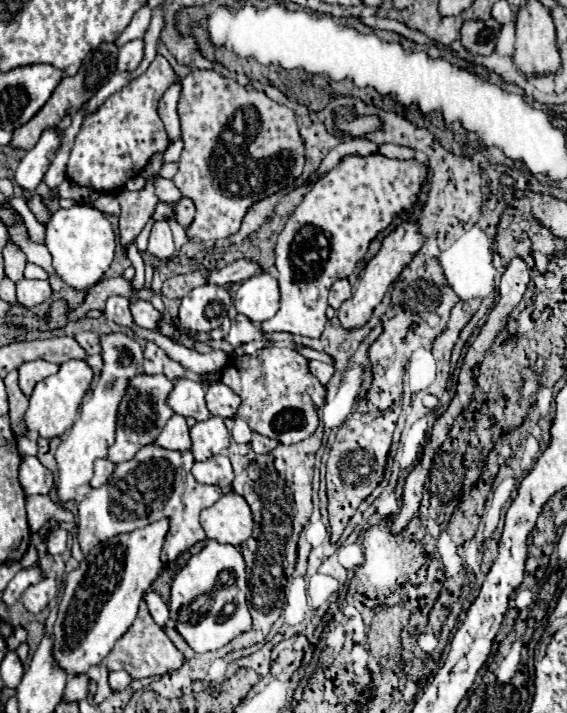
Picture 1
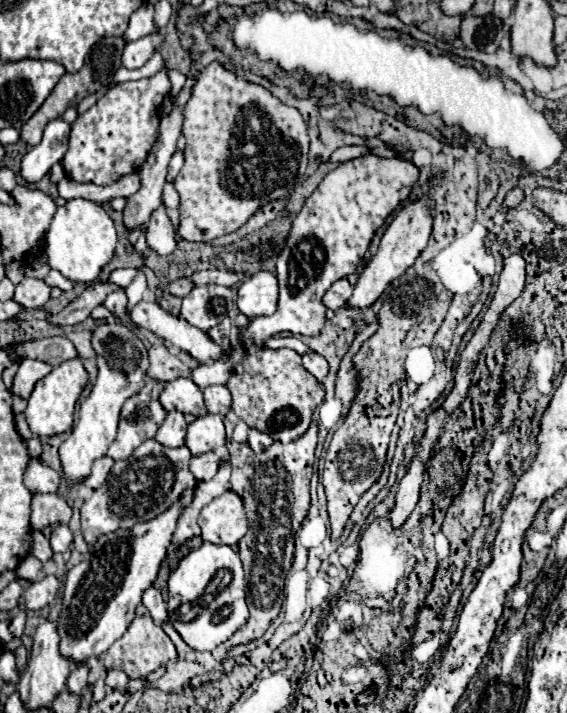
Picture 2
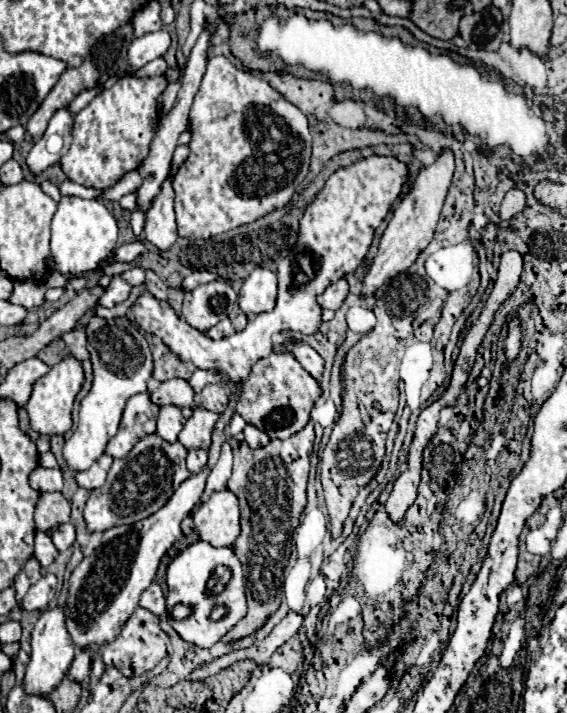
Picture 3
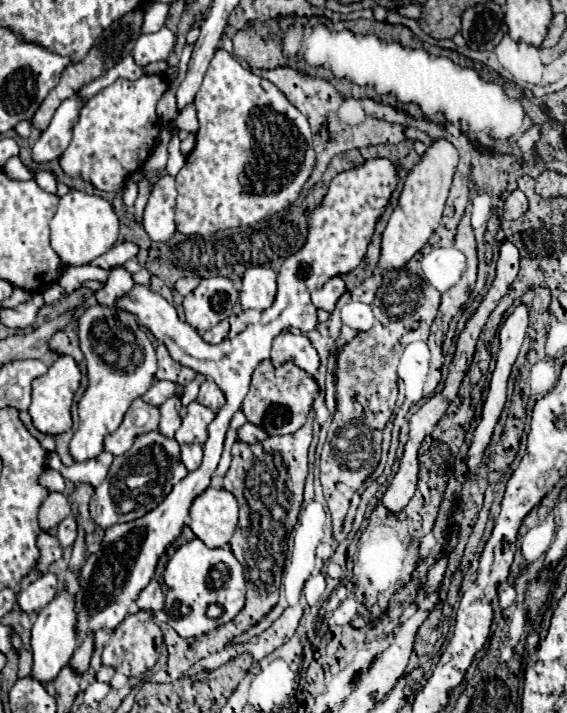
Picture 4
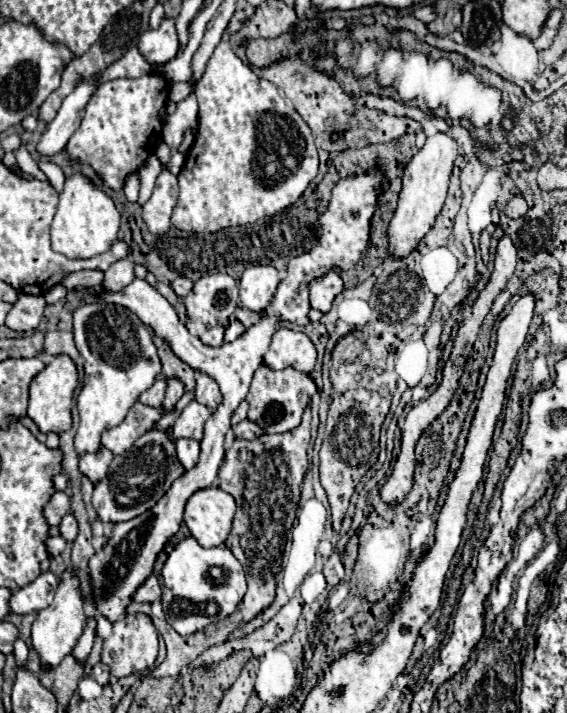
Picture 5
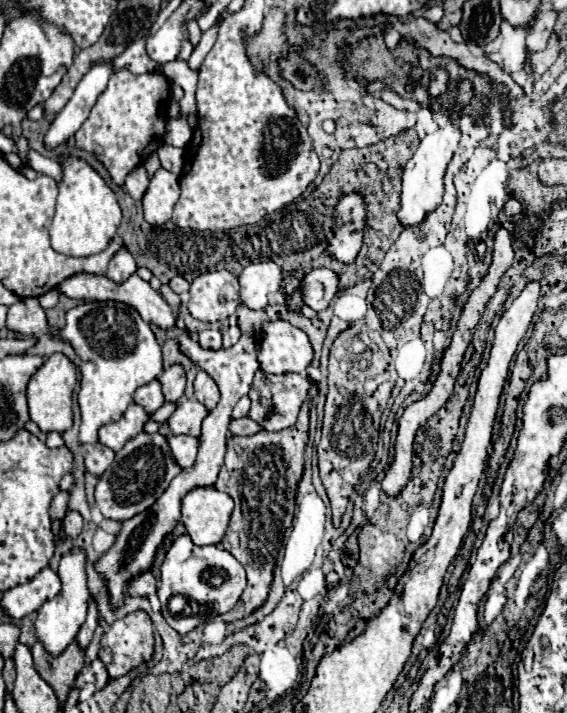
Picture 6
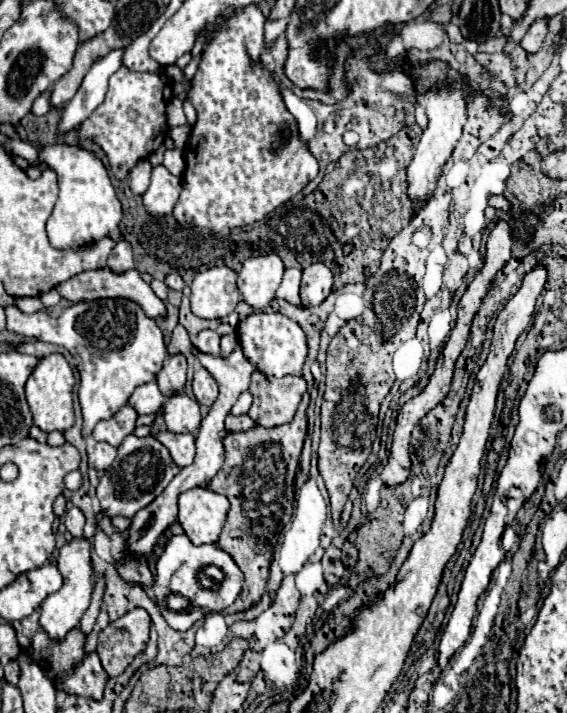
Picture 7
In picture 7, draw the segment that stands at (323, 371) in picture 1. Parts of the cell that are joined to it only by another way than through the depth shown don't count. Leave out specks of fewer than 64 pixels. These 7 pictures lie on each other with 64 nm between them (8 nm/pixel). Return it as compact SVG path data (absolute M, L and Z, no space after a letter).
M280 312L248 314L246 318L240 320L236 334L238 334L244 356L248 356L248 360L264 376L282 378L288 374L300 374L302 372L302 364L304 364L306 354L308 354L306 336L304 336L304 330L294 320L286 318L284 314L280 314Z

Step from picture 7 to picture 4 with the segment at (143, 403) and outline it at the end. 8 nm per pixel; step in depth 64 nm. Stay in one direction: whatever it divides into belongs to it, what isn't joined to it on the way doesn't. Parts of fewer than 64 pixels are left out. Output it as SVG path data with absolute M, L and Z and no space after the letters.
M158 380L158 382L142 396L142 400L148 402L148 404L152 404L152 406L162 406L162 402L164 402L166 398L174 396L174 394L178 394L178 384L168 382L168 380Z

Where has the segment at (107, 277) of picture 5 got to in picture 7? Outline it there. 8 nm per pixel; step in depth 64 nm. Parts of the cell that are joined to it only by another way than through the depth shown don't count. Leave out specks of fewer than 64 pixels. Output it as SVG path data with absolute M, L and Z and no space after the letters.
M122 234L116 238L116 246L108 258L108 268L114 272L126 272L126 270L134 268L132 246L128 244L128 240L124 240Z

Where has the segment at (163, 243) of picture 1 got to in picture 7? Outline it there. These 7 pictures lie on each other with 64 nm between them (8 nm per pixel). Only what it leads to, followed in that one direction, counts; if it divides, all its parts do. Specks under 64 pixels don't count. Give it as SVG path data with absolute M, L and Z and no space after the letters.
M164 164L154 166L150 188L144 192L144 206L152 216L170 214L182 192L180 178L172 176Z

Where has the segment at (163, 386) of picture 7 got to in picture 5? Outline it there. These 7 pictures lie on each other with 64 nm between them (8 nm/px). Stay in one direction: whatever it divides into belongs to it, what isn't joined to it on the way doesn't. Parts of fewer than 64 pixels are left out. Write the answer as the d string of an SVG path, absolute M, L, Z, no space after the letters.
M166 378L166 384L168 384L168 388L166 388L166 400L164 400L164 408L174 408L174 404L184 396L184 384L182 384L182 380L178 380L178 378Z

